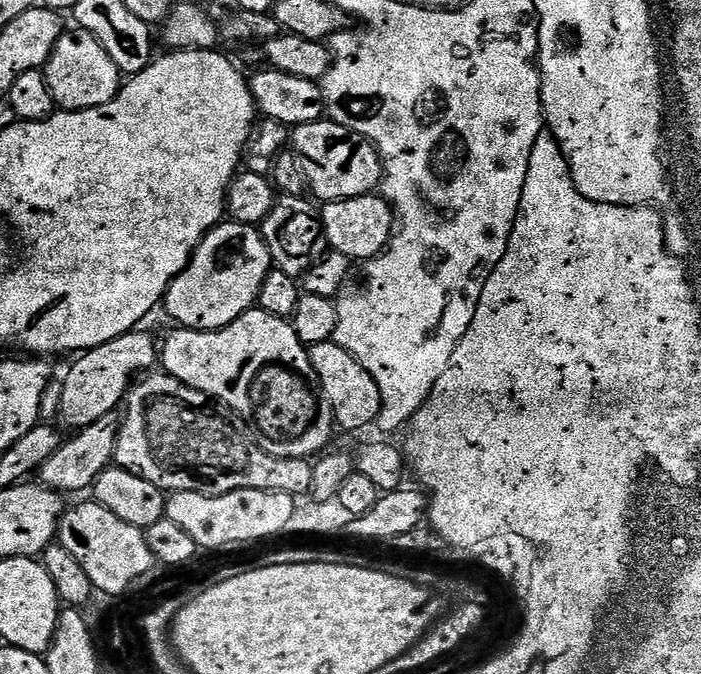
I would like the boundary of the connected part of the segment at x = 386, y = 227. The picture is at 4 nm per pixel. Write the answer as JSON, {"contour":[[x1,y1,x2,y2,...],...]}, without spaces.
{"contour":[[380,194,327,201,319,209,318,215,327,247,331,251,347,256,352,262,356,260,367,262,379,256,387,249,397,227,392,205]]}

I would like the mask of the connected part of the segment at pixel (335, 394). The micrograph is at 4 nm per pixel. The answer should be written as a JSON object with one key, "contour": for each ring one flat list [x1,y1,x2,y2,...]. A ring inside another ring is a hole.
{"contour":[[332,340,321,344,314,344,308,348,307,363,312,364,316,376,320,379,319,391,324,391,323,399,328,399,327,407,330,415,337,425,340,424,348,432,360,432,363,428,372,428,376,419,380,417,382,406,382,394,378,390,378,382,374,382,372,375,342,346,338,346]]}

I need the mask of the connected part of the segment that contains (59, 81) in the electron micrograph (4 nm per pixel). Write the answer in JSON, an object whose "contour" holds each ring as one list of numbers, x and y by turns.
{"contour":[[65,31,42,69,56,108,65,112,81,112,102,106,113,100,122,87,122,73,118,66,114,66,114,58,106,54,89,32,75,31]]}

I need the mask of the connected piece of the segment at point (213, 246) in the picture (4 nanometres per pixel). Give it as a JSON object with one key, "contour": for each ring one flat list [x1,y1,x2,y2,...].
{"contour":[[221,222,206,233,194,250,186,270,182,270,178,278,174,278,174,282,164,295,162,308,168,311,170,319,177,320,175,323,179,327,194,328,198,332,219,332,220,329,230,326,230,322,234,322,243,312,257,307,262,286,273,268,272,255,259,227]]}

